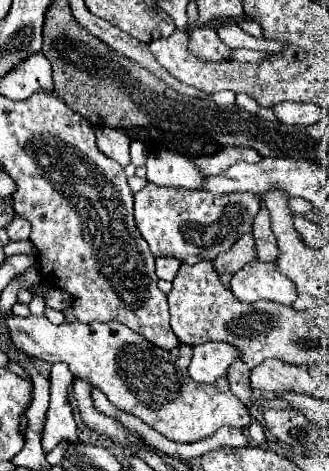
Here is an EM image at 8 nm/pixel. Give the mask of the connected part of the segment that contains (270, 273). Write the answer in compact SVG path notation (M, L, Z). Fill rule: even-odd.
M248 263L246 269L240 269L232 275L230 289L244 303L268 299L290 305L296 299L296 285L278 273L274 263Z

